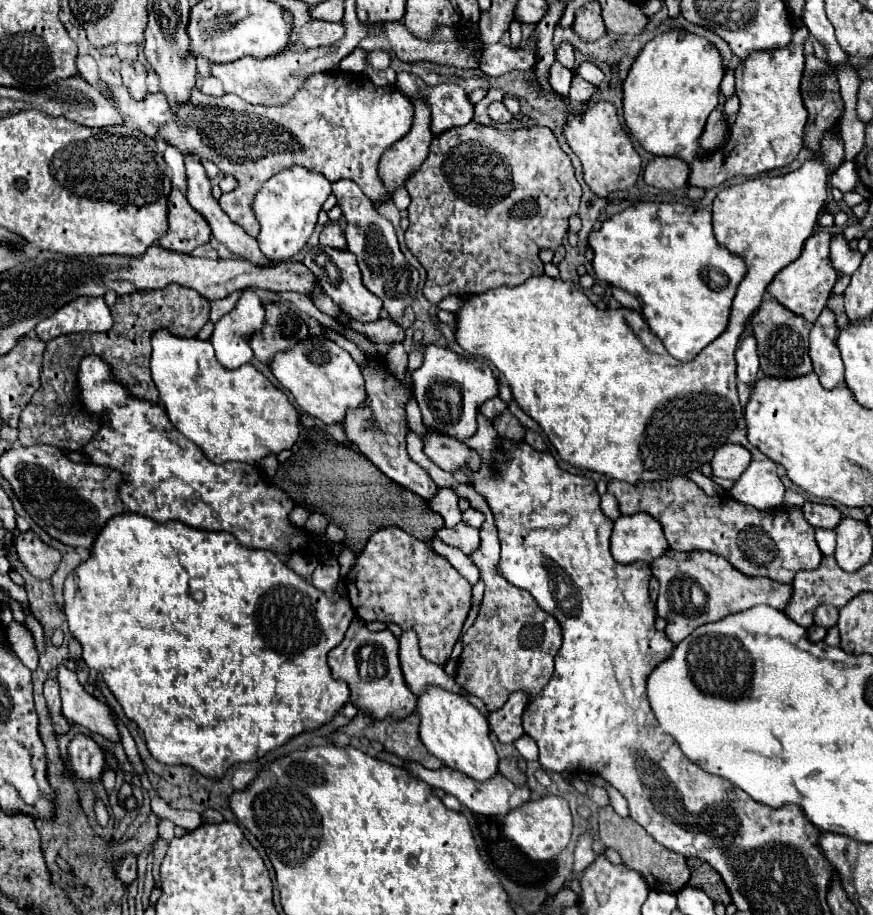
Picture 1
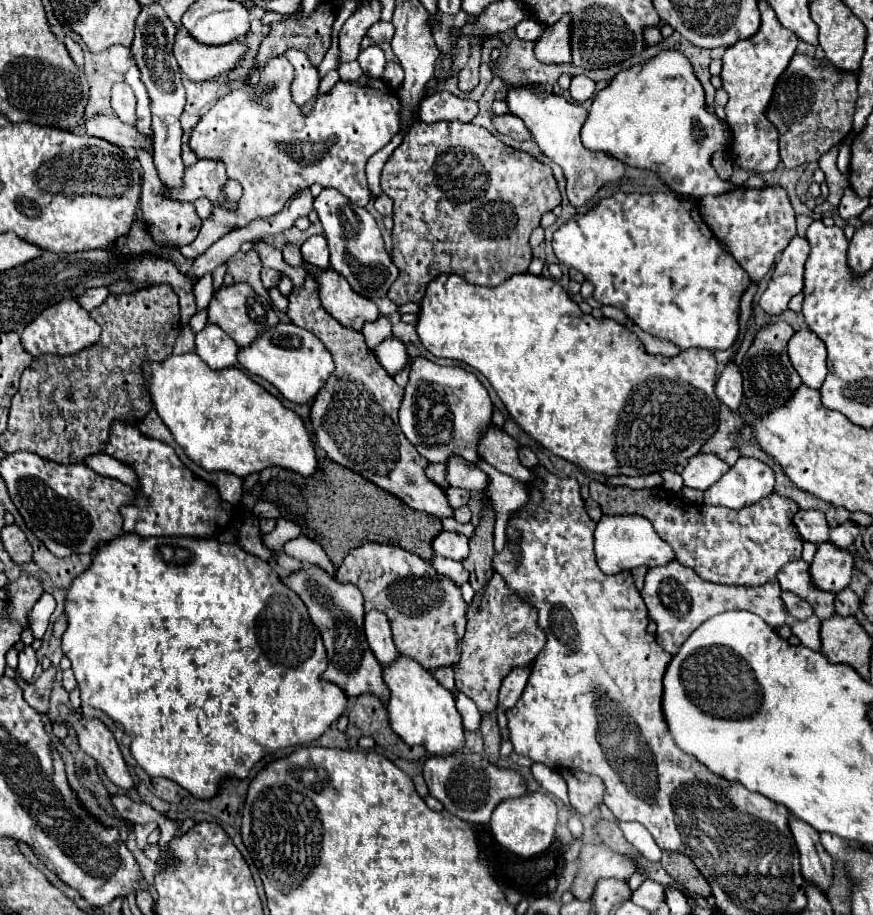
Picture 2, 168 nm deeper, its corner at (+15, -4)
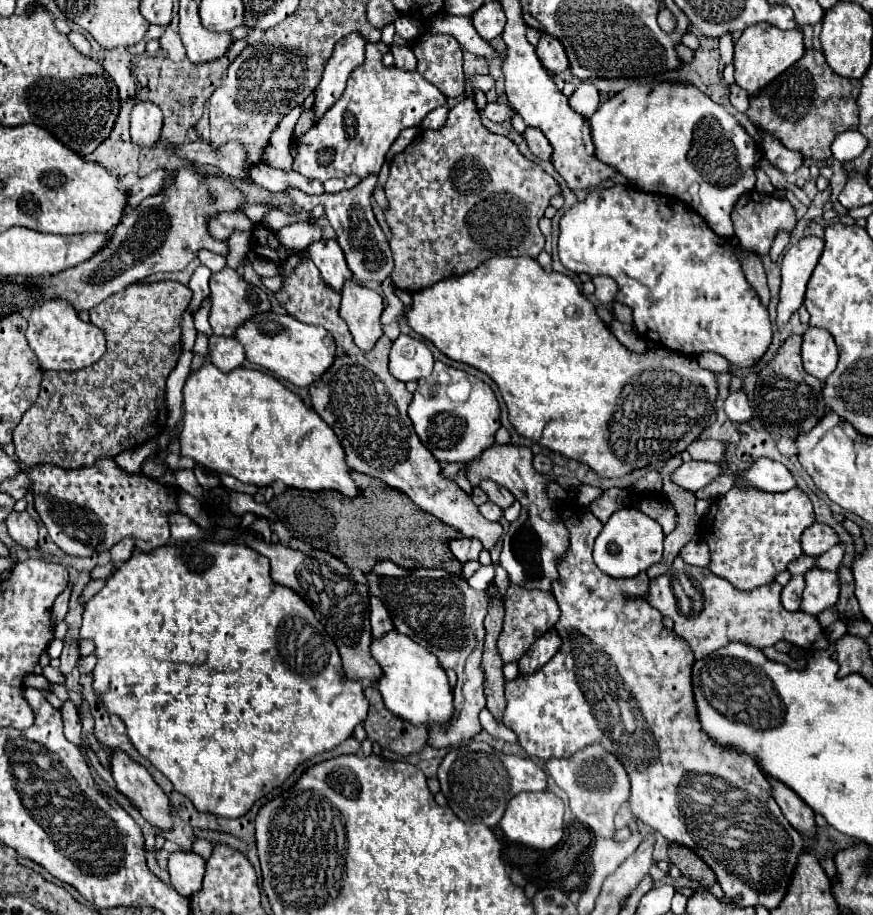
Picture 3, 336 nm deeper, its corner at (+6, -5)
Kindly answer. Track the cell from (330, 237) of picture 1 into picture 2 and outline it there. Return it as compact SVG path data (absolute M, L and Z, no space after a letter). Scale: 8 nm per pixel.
M323 236L307 238L305 244L301 246L301 254L305 260L309 260L311 264L317 264L319 268L329 266L329 248L327 248L327 240Z

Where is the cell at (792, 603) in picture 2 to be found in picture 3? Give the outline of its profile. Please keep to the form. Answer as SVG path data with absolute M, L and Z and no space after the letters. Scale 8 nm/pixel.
M792 575L792 579L782 587L780 593L782 607L786 611L798 611L802 601L802 591L804 591L804 575Z

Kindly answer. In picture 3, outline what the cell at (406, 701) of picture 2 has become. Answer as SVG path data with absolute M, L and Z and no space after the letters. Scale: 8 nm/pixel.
M396 629L388 631L380 639L372 639L370 651L378 665L382 667L382 677L378 679L378 691L384 699L384 705L398 717L414 725L444 725L452 717L452 689L444 669L438 665L438 659L426 651L422 645L414 643L410 637L398 633Z

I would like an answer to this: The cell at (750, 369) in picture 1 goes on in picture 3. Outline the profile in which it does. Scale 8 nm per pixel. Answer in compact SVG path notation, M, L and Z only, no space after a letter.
M744 391L728 395L728 399L724 401L724 409L726 409L728 419L734 423L744 423L744 421L750 421L750 417L752 417Z

